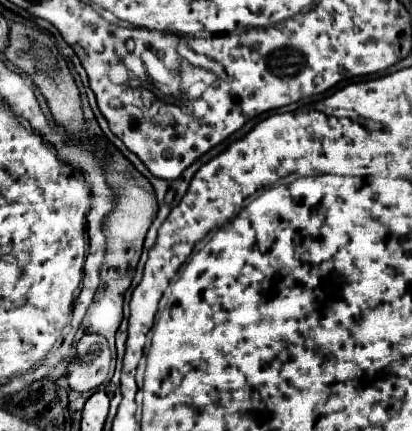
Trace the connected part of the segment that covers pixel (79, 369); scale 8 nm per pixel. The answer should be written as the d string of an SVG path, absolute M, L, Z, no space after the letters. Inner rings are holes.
M87 333L77 343L77 359L67 365L65 377L73 391L87 393L107 381L111 353L105 337Z

